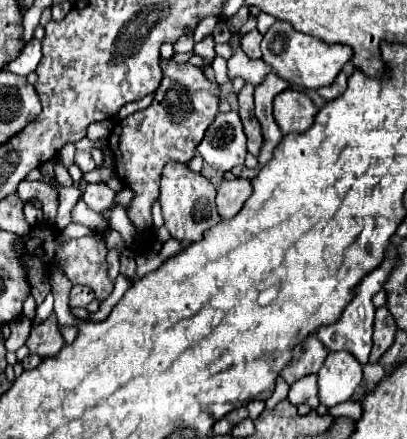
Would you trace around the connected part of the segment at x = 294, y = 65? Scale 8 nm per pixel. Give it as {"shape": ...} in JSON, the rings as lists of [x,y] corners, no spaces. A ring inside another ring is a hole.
{"shape":[[[275,21],[273,27],[269,27],[269,31],[263,35],[261,51],[263,51],[263,61],[271,65],[271,69],[279,77],[287,79],[291,87],[301,87],[301,89],[329,87],[335,81],[335,77],[343,71],[343,67],[353,59],[351,47],[343,43],[323,43],[313,35],[295,31],[295,27],[291,27],[291,23],[287,21]]]}

